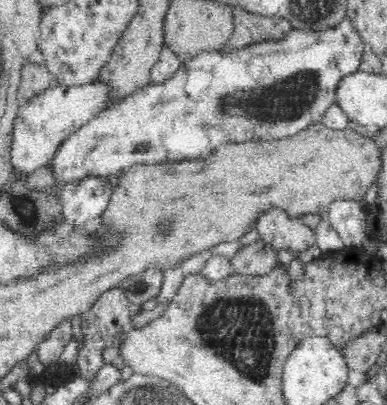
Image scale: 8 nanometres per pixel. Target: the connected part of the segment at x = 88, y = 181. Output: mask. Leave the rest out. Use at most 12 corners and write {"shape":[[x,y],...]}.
{"shape":[[104,177],[70,180],[64,222],[93,229],[113,188]]}

